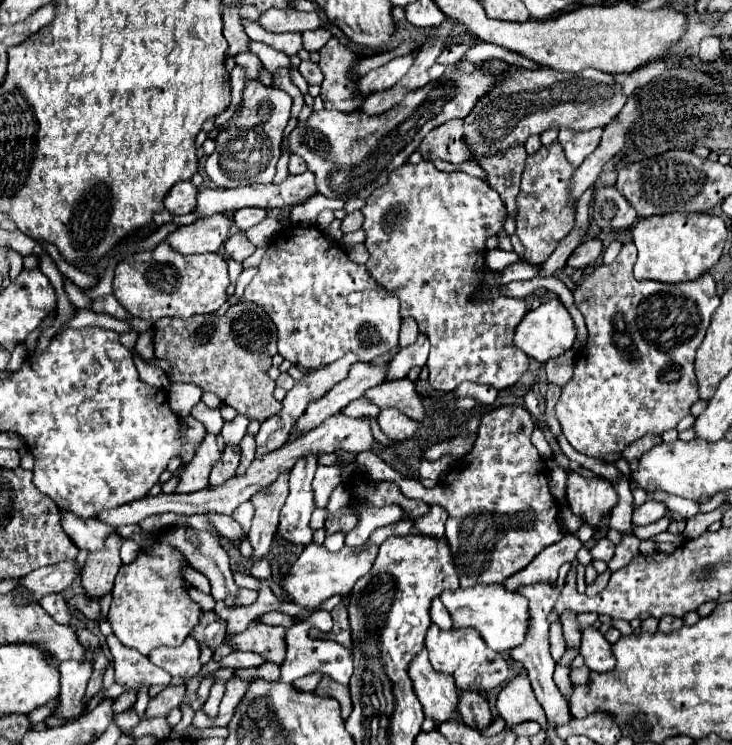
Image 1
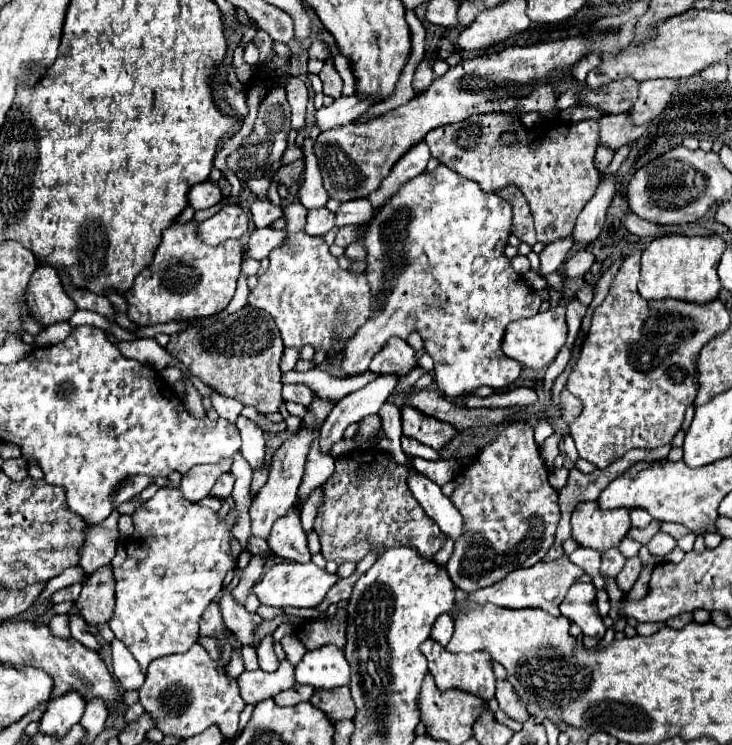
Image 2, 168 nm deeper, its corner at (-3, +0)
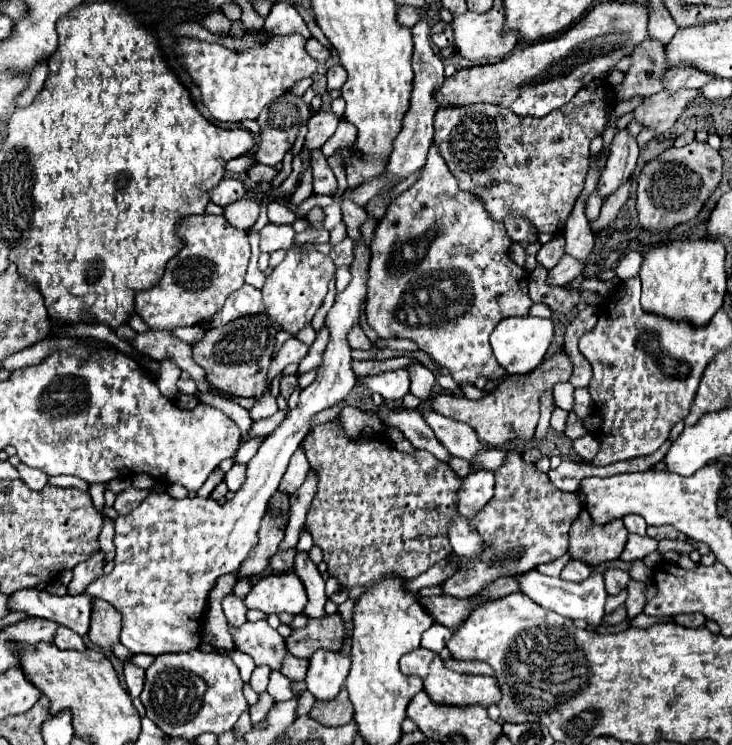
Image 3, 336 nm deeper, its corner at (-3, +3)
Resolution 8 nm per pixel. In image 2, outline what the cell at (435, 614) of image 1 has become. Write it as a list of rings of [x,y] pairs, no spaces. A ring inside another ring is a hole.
[[[449,613],[445,615],[439,615],[437,621],[433,623],[433,631],[431,631],[431,639],[439,641],[441,645],[447,645],[449,639],[451,639],[451,633],[453,633],[453,619]]]

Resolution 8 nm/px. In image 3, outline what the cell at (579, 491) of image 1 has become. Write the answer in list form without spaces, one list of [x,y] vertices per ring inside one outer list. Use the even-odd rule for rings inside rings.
[[[581,512],[569,532],[569,556],[595,568],[603,562],[617,560],[627,542],[627,528],[621,520],[613,520],[605,526],[593,524],[589,512]]]

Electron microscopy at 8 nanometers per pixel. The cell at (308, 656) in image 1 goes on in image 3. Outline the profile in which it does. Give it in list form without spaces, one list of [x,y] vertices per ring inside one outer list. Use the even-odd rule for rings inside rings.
[[[317,650],[309,658],[309,672],[307,672],[307,690],[317,700],[333,700],[347,674],[349,674],[351,660],[349,656],[341,652],[329,652],[329,650]]]

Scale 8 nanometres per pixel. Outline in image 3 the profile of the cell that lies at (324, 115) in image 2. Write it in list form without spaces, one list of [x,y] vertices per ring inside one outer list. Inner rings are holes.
[[[323,110],[315,112],[315,114],[309,118],[309,124],[307,124],[309,132],[307,132],[307,136],[305,136],[305,144],[303,144],[303,146],[305,146],[307,150],[317,150],[317,148],[321,148],[321,146],[333,136],[333,132],[337,130],[337,124],[339,124],[339,120],[335,118],[333,112],[323,112]]]

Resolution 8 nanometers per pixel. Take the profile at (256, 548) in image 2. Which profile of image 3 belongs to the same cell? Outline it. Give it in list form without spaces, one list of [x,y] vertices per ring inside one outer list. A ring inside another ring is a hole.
[[[295,550],[277,552],[277,554],[271,558],[271,568],[273,568],[273,572],[289,572],[289,570],[293,570],[293,556],[295,556]]]

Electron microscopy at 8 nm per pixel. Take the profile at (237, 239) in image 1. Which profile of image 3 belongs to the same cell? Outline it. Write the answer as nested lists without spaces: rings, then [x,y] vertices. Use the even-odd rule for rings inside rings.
[[[267,224],[261,232],[261,252],[275,252],[275,250],[289,250],[293,246],[293,228],[287,224]]]

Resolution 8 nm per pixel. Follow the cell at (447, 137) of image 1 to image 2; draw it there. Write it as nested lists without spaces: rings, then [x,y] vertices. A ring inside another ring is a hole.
[[[485,113],[485,115],[473,115],[461,123],[437,127],[429,131],[425,141],[431,149],[431,157],[439,159],[443,165],[457,171],[459,175],[477,181],[483,191],[497,191],[505,185],[517,185],[529,201],[535,219],[537,241],[541,241],[543,245],[549,245],[557,239],[571,235],[577,215],[581,213],[585,203],[593,197],[601,181],[599,171],[595,167],[595,149],[599,141],[599,125],[595,121],[579,121],[573,125],[559,121],[555,123],[555,127],[539,127],[539,133],[533,133],[527,131],[521,125],[521,121],[515,117],[511,119],[509,115],[501,115],[501,113]],[[503,131],[517,131],[519,141],[511,147],[501,147],[499,137]]]

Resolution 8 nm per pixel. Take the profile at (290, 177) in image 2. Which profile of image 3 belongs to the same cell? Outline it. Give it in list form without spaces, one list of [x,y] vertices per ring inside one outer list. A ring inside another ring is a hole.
[[[253,164],[249,170],[247,170],[247,178],[255,184],[259,182],[273,182],[273,178],[277,176],[277,170],[275,168],[269,168],[265,164]]]

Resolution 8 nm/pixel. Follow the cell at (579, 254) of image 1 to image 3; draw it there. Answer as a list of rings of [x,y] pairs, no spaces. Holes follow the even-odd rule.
[[[563,256],[555,268],[549,270],[547,274],[547,282],[549,286],[567,286],[569,282],[573,282],[581,272],[583,272],[583,262],[579,262],[573,256]]]

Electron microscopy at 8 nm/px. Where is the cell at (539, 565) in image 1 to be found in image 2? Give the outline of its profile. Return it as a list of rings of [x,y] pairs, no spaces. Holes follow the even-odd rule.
[[[567,555],[553,559],[553,561],[539,561],[529,569],[513,569],[505,579],[497,581],[491,587],[485,587],[481,591],[469,593],[469,599],[473,599],[479,605],[485,603],[493,603],[499,607],[507,607],[507,609],[521,609],[521,607],[541,607],[547,613],[551,613],[553,617],[561,617],[559,611],[559,603],[565,599],[567,589],[575,583],[575,579],[581,575],[583,571],[569,561]]]

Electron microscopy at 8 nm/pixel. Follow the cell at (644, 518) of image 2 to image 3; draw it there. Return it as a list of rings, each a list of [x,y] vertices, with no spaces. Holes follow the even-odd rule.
[[[629,514],[623,518],[623,524],[625,528],[631,532],[631,534],[639,534],[639,536],[645,536],[645,530],[647,530],[647,524],[641,516],[635,516],[635,514]]]

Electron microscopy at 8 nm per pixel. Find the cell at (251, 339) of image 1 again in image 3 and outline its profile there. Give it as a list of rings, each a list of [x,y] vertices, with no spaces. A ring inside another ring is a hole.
[[[267,314],[245,316],[231,324],[207,330],[205,338],[193,344],[193,360],[205,370],[205,378],[211,386],[229,396],[243,396],[259,400],[267,390],[267,370],[271,364],[271,352],[275,348],[275,328]]]

